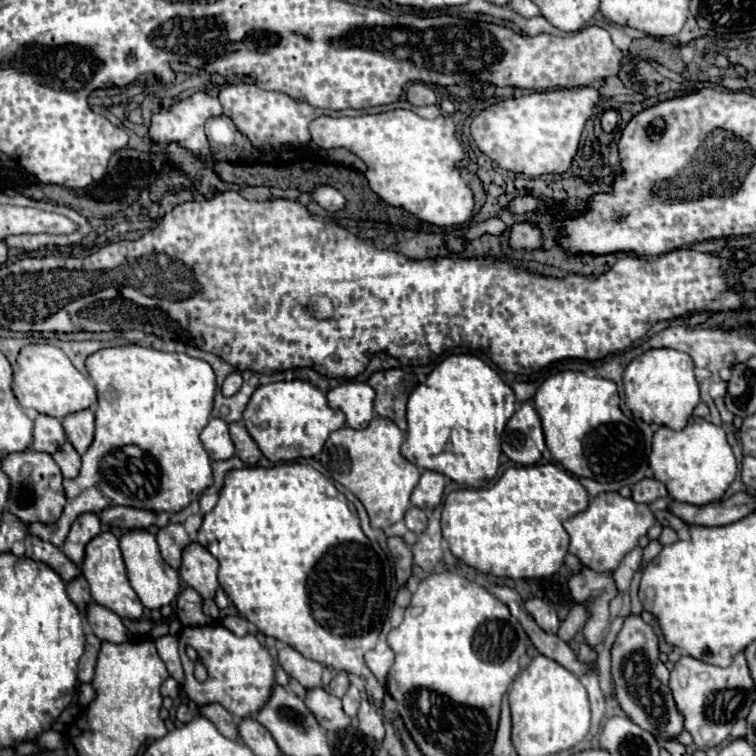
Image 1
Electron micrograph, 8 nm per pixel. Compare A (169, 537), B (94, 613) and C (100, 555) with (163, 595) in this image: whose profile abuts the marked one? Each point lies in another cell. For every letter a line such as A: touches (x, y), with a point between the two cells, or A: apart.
A: touches (162, 556)
B: apart
C: touches (128, 578)

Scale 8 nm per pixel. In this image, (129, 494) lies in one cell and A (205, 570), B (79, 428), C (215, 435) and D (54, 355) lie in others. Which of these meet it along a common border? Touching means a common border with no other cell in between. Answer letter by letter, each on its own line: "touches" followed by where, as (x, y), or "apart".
A: apart
B: touches (93, 433)
C: touches (202, 442)
D: touches (96, 392)

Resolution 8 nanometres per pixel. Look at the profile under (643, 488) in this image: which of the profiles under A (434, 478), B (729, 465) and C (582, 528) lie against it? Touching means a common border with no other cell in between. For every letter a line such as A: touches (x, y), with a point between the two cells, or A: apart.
A: apart
B: touches (661, 482)
C: touches (639, 502)

